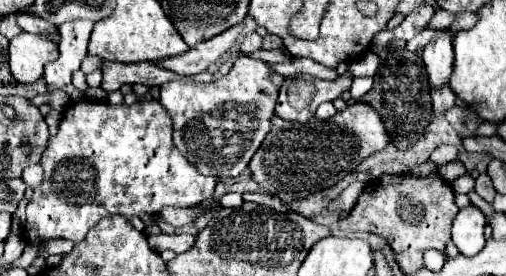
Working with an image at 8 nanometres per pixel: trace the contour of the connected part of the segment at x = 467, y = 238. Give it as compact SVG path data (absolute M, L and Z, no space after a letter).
M468 206L458 212L452 224L452 242L460 254L476 256L484 248L484 226L486 216L476 206Z

